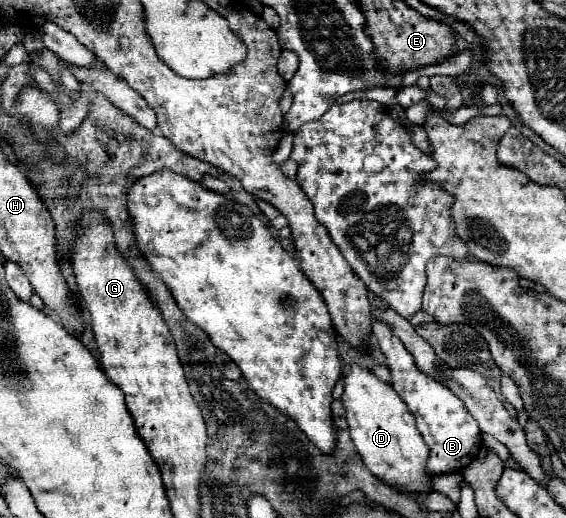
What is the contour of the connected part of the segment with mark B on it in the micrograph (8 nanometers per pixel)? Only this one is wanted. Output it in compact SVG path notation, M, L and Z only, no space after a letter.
M379 319L373 321L373 335L377 337L377 345L381 353L389 361L389 371L393 377L393 389L397 395L409 403L409 411L417 421L417 429L423 435L425 443L431 449L431 455L427 459L427 471L431 475L443 475L443 473L459 473L465 469L471 459L477 457L481 449L481 431L471 413L465 409L463 401L453 395L447 387L443 387L439 381L429 379L421 371L415 369L415 363L409 355L409 351L399 343L399 337L393 335L391 327L387 323L381 323Z

